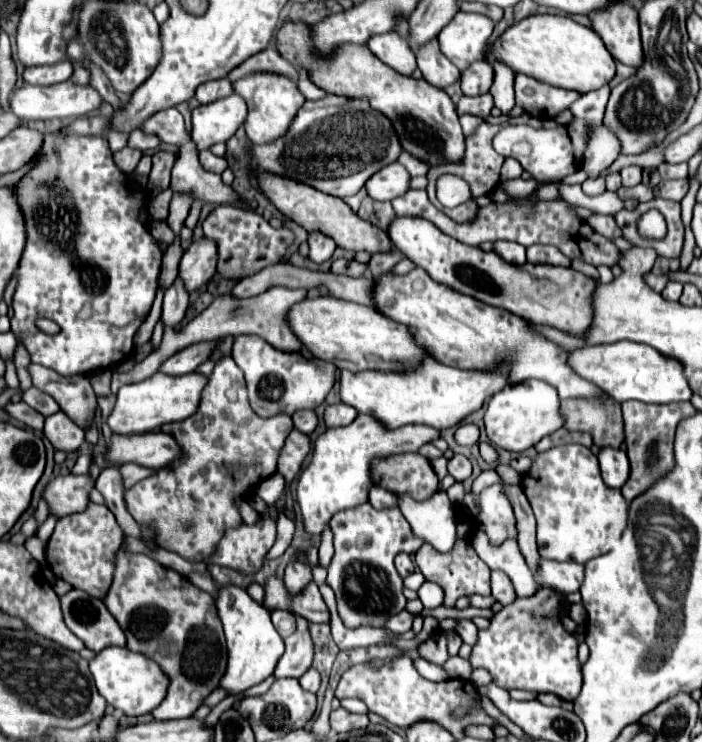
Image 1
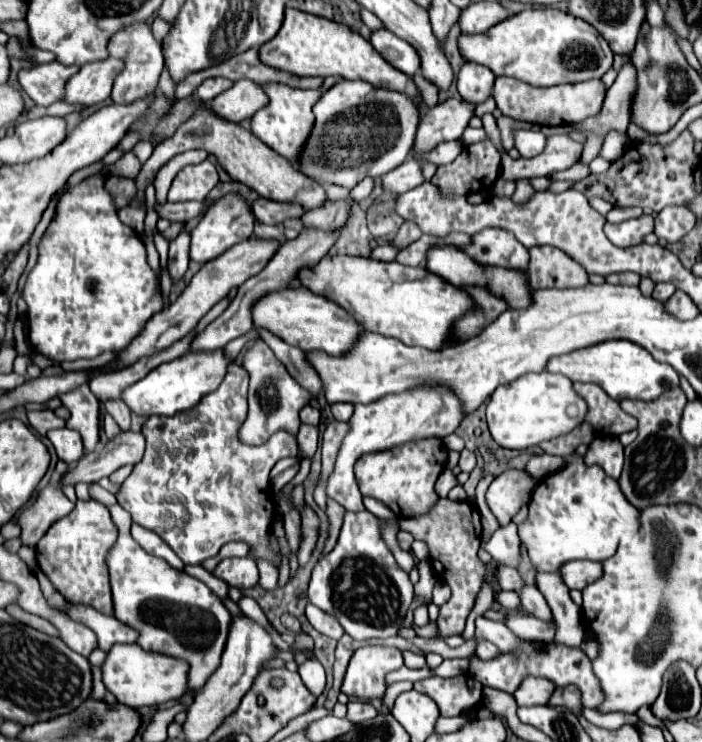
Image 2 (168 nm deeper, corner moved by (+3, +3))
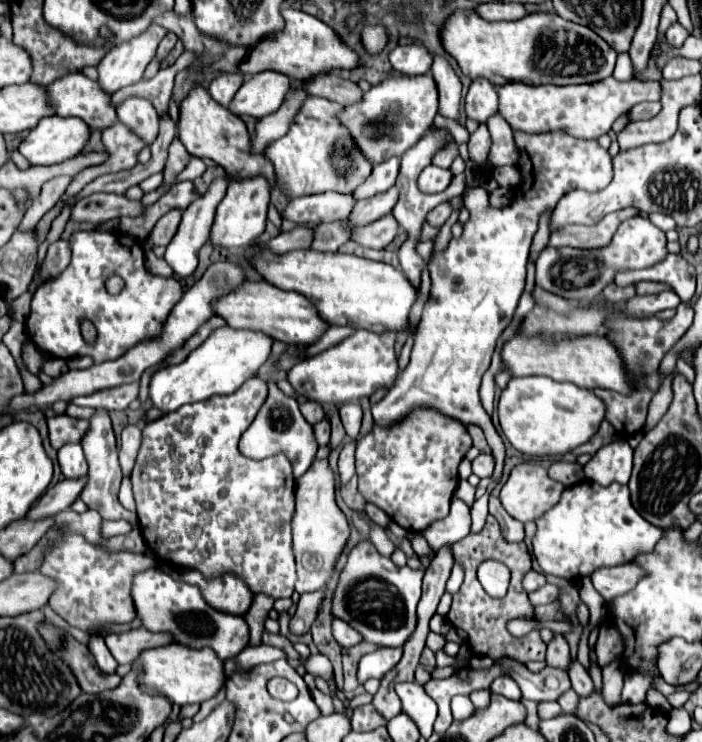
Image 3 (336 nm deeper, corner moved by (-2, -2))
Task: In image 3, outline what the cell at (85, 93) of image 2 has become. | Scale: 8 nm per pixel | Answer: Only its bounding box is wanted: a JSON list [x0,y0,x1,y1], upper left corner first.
[98,24,168,94]

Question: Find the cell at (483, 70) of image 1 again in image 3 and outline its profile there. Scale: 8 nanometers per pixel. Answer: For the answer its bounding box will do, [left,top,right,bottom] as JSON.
[464,80,498,122]

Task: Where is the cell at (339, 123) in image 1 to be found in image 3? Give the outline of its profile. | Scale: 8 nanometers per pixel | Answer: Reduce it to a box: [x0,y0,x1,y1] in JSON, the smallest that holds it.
[340,74,438,164]

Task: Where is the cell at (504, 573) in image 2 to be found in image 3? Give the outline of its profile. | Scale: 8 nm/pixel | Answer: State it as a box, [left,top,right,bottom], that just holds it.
[522,570,546,592]

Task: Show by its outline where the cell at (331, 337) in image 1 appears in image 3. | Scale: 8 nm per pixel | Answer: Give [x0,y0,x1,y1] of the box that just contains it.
[214,280,328,346]

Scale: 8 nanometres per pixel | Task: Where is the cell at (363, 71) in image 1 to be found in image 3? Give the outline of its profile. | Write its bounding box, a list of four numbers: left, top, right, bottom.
[238,6,358,80]

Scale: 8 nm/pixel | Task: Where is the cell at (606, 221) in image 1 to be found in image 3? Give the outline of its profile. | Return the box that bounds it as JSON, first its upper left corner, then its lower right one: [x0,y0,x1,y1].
[536,216,666,300]

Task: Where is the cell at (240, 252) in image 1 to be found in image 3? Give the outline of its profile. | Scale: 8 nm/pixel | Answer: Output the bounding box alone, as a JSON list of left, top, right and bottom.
[70,194,142,224]

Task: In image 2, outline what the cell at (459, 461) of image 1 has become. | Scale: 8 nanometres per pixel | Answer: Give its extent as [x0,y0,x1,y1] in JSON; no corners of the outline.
[459,449,475,473]

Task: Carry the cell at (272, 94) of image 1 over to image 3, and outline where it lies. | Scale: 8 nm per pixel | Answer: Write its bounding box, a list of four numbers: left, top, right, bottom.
[264,96,374,200]

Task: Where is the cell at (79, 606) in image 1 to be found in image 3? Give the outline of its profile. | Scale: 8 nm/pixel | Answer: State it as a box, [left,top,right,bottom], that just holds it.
[104,628,174,664]

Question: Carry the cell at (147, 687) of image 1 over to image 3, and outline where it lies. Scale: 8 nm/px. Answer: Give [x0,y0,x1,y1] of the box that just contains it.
[134,644,226,706]

